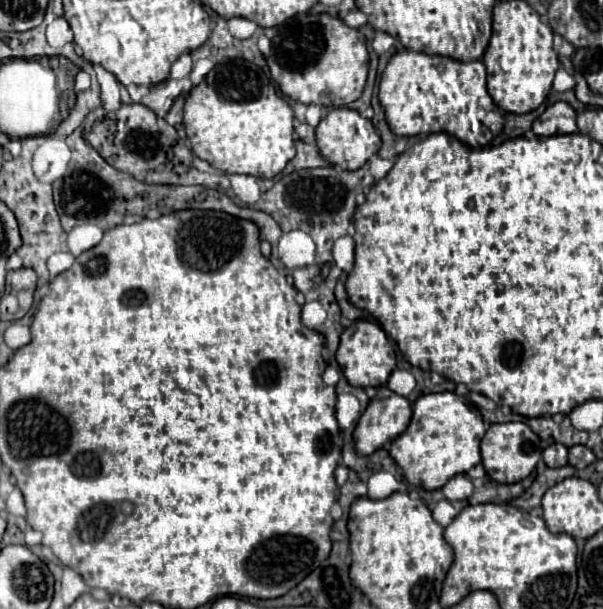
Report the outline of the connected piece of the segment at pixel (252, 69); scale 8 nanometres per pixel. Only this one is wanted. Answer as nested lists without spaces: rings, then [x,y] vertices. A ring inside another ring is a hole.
[[[229,60],[217,64],[203,84],[197,84],[183,106],[183,128],[187,132],[187,140],[191,150],[201,160],[207,160],[213,168],[223,170],[227,174],[249,174],[257,178],[273,178],[277,176],[287,162],[295,156],[295,132],[293,132],[293,110],[291,106],[277,96],[275,86],[263,74],[263,70],[245,60]]]

